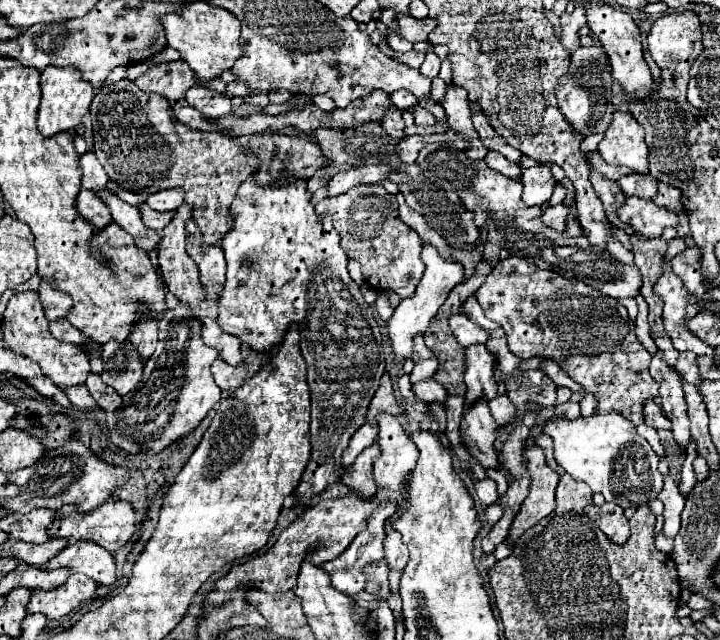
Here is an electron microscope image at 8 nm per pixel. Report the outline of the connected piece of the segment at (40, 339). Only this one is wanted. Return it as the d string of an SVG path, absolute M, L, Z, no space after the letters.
M21 291L9 299L3 321L1 321L1 329L3 329L5 347L39 363L41 371L45 375L49 375L57 387L65 389L65 387L71 387L77 383L85 383L85 379L89 375L89 357L77 345L57 341L49 333L49 325L47 325L37 291Z

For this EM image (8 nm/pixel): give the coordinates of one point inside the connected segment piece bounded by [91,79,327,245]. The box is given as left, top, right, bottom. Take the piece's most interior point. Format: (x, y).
(141, 149)

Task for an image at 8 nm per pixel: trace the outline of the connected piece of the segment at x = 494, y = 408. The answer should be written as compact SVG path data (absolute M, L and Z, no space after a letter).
M497 395L497 397L489 399L487 405L489 405L489 409L491 409L491 413L493 413L493 417L499 425L505 425L505 423L513 421L515 407L513 407L513 403L507 395Z

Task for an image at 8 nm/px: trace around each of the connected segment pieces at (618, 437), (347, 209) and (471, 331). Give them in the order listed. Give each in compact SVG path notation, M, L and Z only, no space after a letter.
M607 413L607 415L591 415L591 417L579 417L575 421L567 419L549 419L543 427L543 433L547 433L555 441L555 461L575 479L583 481L591 487L593 493L601 493L605 501L617 503L619 507L639 507L649 503L659 495L663 489L661 473L657 471L659 455L651 449L647 439L637 435L635 427L619 413Z
M363 185L335 197L325 197L315 205L315 209L317 213L331 215L333 227L341 235L339 245L345 249L349 259L361 263L369 287L393 289L403 299L413 295L425 269L421 261L423 243L419 235L399 219L395 195L387 193L383 187L375 189L375 185Z
M451 315L449 317L449 327L455 335L455 339L467 347L467 345L473 345L473 343L485 343L487 341L487 331L475 323L471 323L465 315Z

